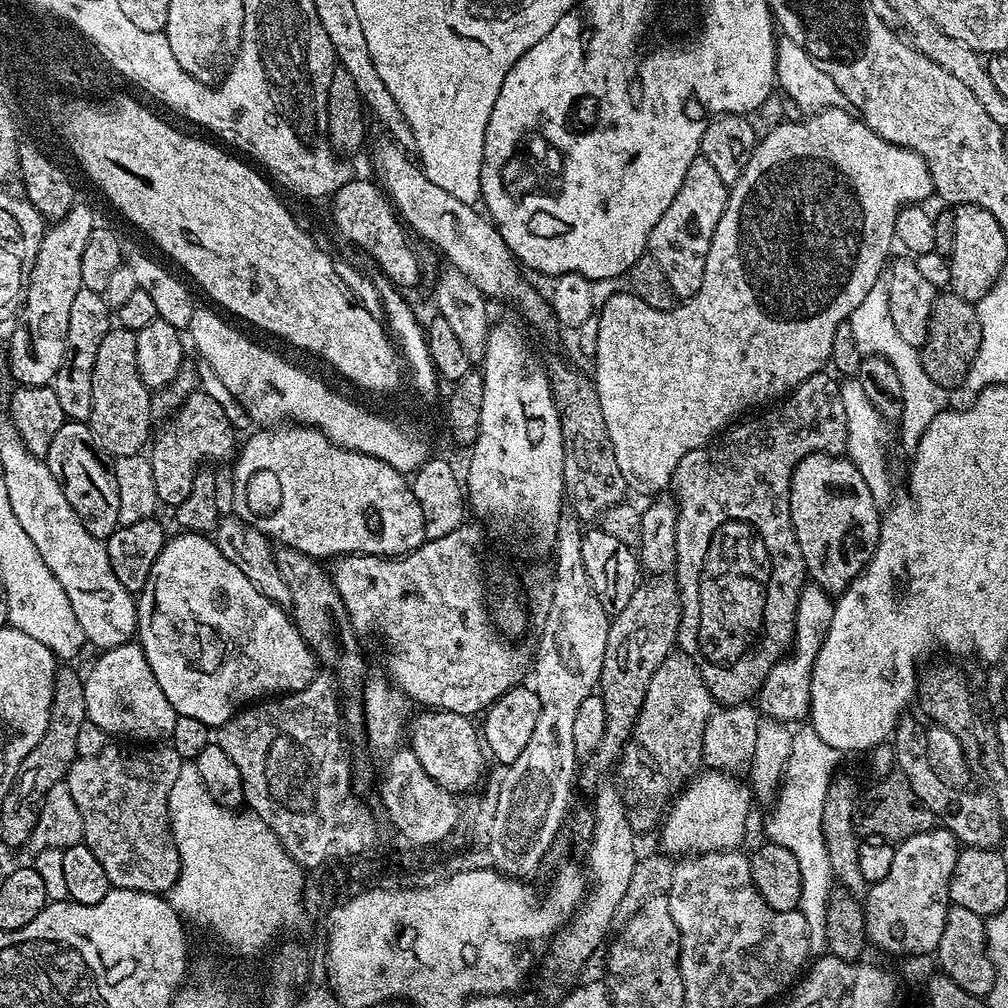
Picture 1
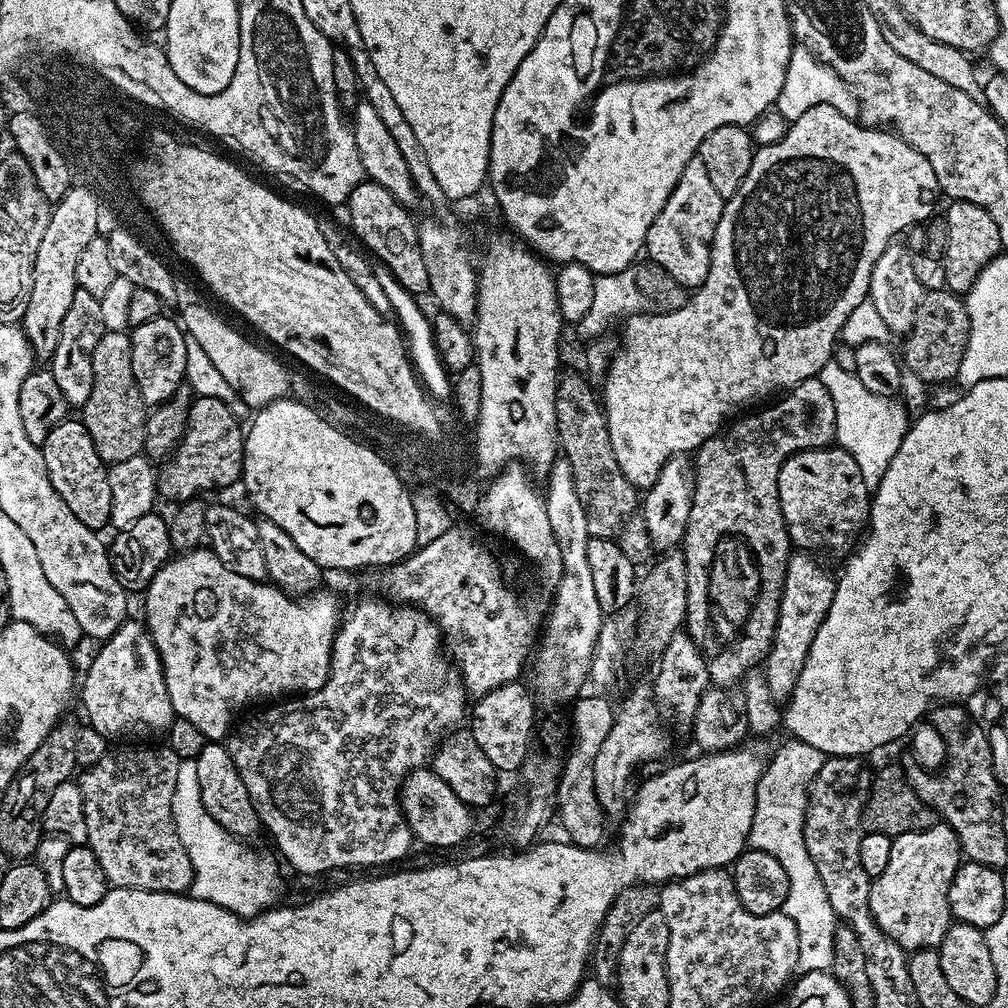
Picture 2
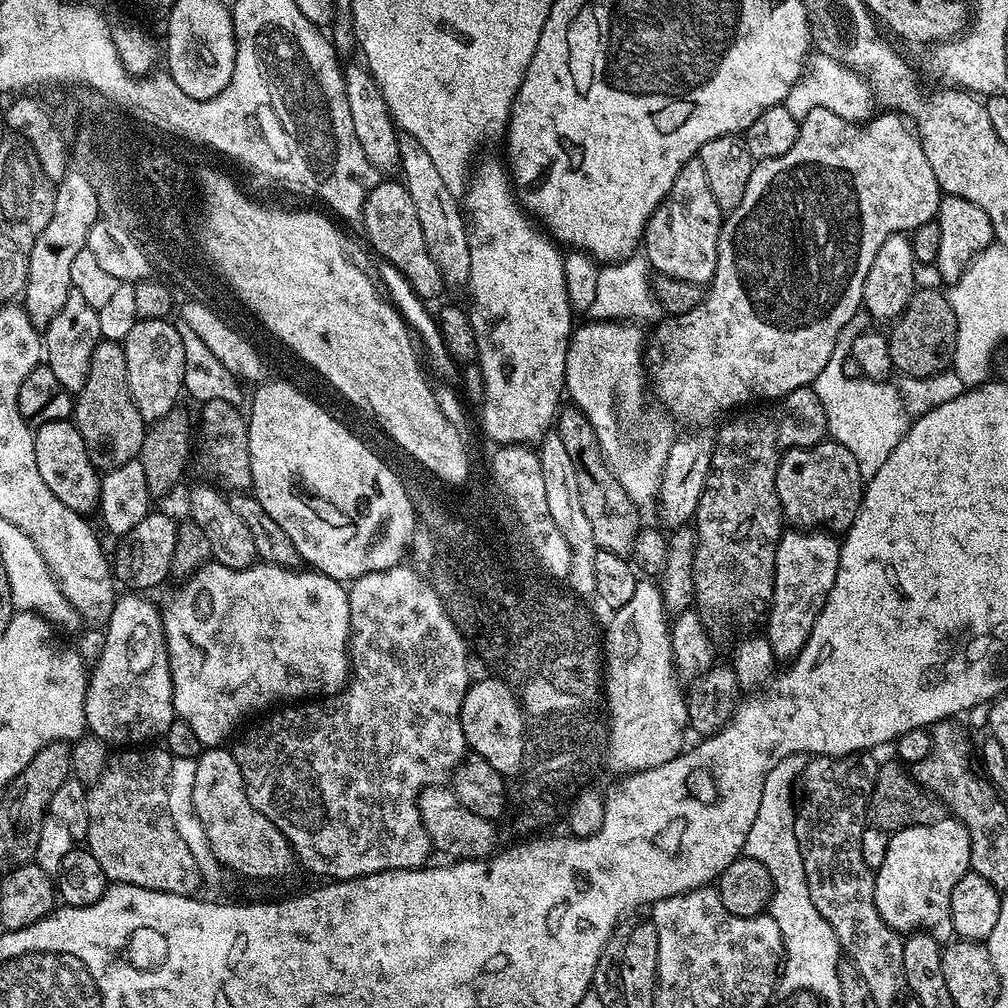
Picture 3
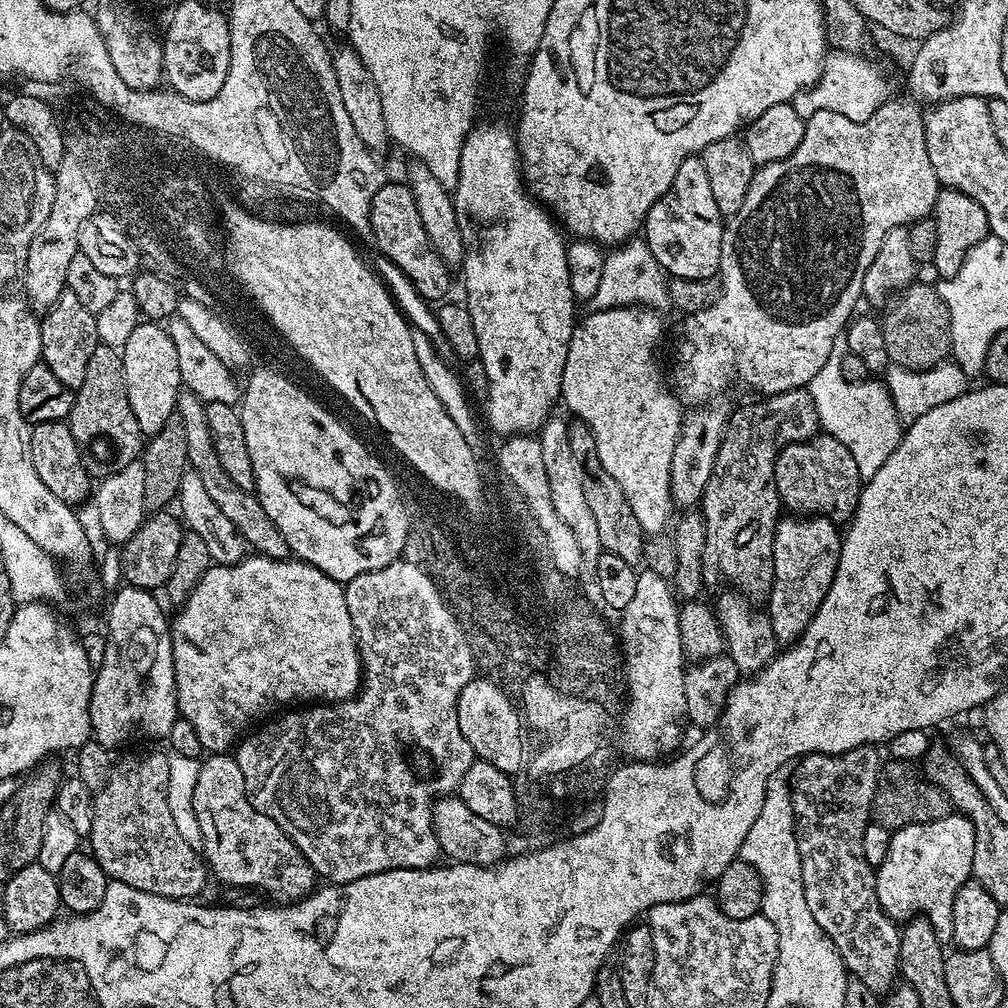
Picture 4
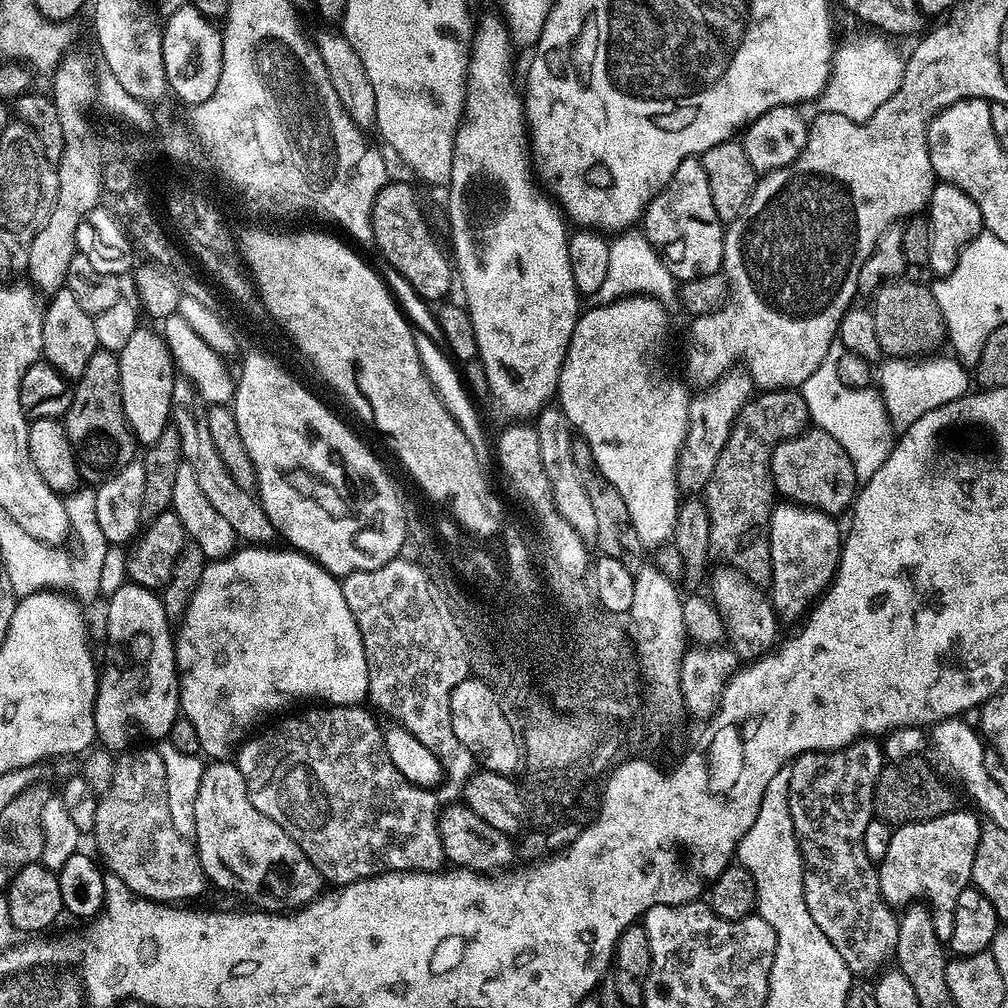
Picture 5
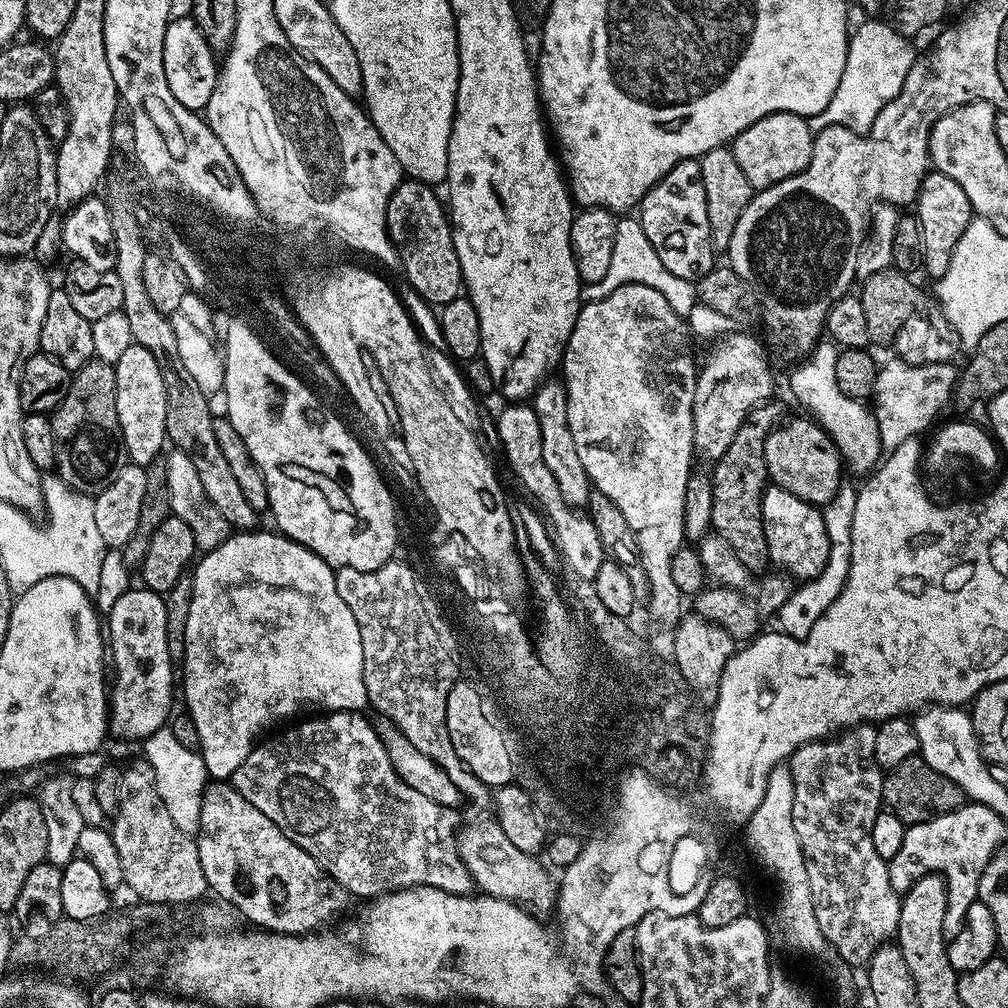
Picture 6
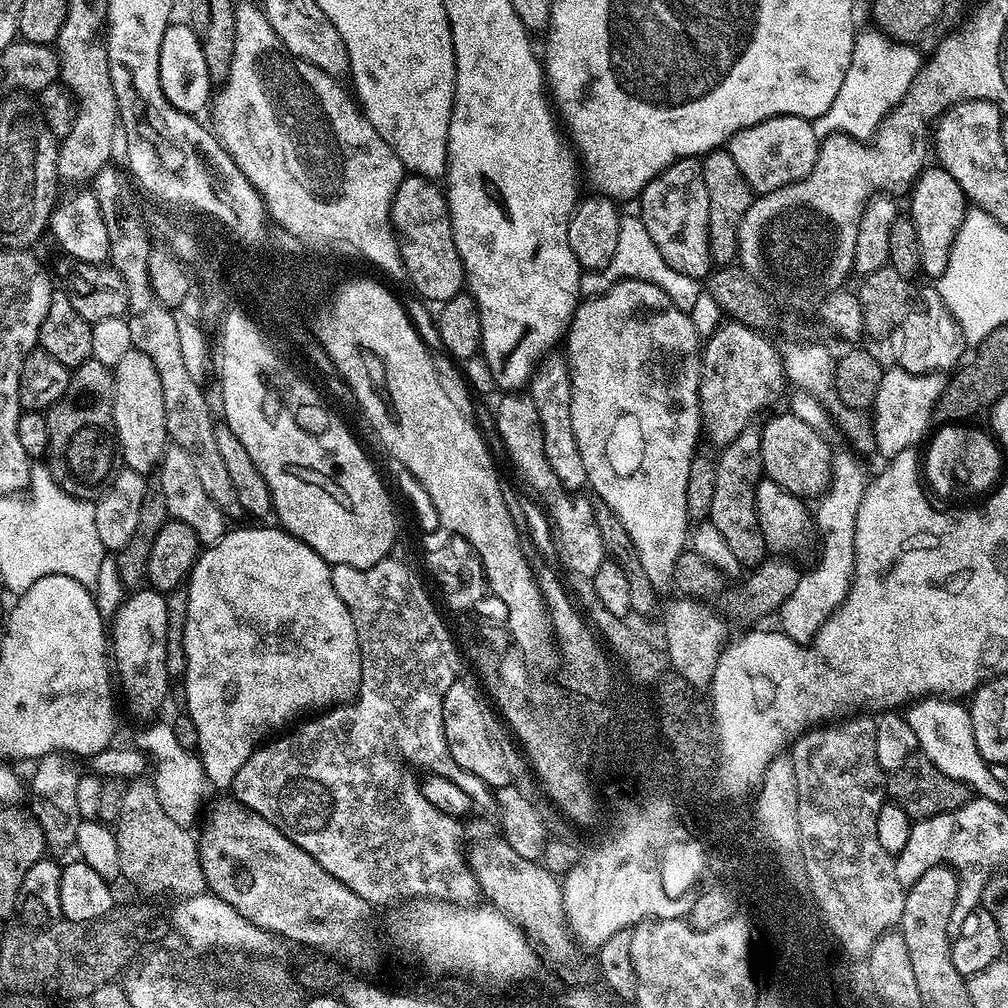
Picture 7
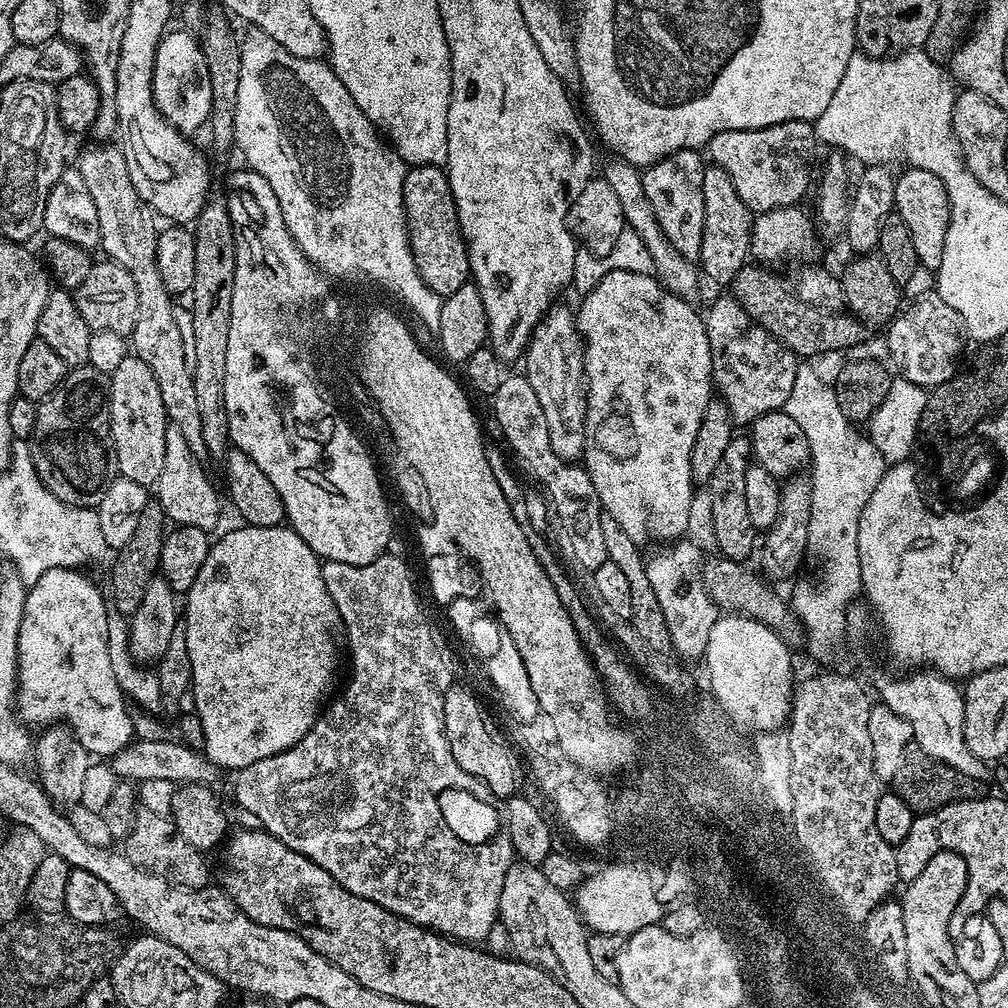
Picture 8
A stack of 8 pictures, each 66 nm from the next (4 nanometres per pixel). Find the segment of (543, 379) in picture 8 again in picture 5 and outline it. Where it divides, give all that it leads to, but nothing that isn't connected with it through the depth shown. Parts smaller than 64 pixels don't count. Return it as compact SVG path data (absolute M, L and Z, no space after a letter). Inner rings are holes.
M545 406L536 413L534 427L542 453L542 467L546 469L546 478L550 478L550 490L554 494L554 504L558 506L558 512L562 514L562 518L566 518L566 522L570 522L570 526L574 526L576 533L585 542L595 541L598 526L590 498L586 494L586 485L583 484L582 474L578 470L578 462L574 462L574 433L568 425L566 414L559 406Z

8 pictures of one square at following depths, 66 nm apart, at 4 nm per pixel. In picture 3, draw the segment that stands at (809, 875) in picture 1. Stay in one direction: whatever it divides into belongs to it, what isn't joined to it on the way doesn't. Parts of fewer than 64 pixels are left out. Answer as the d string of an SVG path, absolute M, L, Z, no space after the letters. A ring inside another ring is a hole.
M797 754L782 758L770 774L766 774L764 785L762 786L762 802L758 802L758 814L754 818L754 826L750 826L750 834L744 843L744 852L750 858L762 862L772 879L772 903L770 905L770 915L774 922L778 922L778 930L784 939L784 959L782 961L782 971L778 977L778 984L781 989L785 988L785 993L795 994L801 992L811 992L821 1001L829 1000L832 1006L839 1005L839 984L836 977L836 967L842 959L842 949L835 930L818 914L814 902L810 898L808 889L808 879L804 869L804 853L802 851L802 840L796 837L796 808L792 805L792 787L796 784L796 779L800 776L800 771L804 768L805 757Z

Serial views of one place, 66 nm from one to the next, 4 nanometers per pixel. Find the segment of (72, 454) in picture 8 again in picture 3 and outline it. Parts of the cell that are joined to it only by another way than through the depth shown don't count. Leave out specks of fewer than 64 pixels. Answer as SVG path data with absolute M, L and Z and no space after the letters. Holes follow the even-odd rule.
M102 338L98 346L94 346L86 386L74 400L74 423L97 470L109 472L139 457L146 422L142 414L138 414L138 406L134 406L134 398L126 382L126 354L121 341Z

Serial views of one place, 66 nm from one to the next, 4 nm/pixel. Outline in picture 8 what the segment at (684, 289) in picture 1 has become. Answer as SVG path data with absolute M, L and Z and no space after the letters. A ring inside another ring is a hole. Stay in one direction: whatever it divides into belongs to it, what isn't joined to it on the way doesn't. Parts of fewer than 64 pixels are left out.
M681 148L674 154L660 157L656 164L647 165L642 172L642 186L654 210L654 218L670 246L682 254L684 260L699 261L702 250L702 226L704 203L702 202L702 178L706 160L699 151Z

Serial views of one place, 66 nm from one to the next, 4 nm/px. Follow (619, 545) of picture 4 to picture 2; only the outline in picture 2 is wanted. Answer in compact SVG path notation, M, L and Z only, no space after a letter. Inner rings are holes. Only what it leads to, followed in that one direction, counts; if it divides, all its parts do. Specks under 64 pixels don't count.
M565 371L558 381L556 438L563 459L570 462L570 470L574 472L574 490L578 490L578 502L582 502L582 510L586 510L586 526L589 534L597 540L611 540L637 511L638 490L622 474L618 458L614 458L614 446L610 446L610 430L604 417L604 409L598 401L597 393L595 396L591 386L587 384L589 381L581 376L576 372Z

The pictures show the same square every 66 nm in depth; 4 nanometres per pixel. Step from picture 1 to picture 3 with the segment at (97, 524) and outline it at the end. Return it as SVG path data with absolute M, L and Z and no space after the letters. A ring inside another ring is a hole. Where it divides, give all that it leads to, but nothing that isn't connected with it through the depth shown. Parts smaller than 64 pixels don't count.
M71 419L46 422L35 429L34 458L38 458L38 474L42 474L42 482L54 490L67 508L81 514L97 511L102 476L92 465L86 442Z

